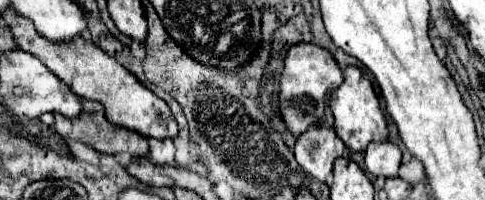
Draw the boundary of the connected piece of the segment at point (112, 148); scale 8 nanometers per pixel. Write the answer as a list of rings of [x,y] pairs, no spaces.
[[[82,101],[84,105],[84,111],[80,117],[74,117],[74,119],[66,119],[64,115],[54,115],[56,123],[54,123],[54,131],[64,137],[64,139],[74,139],[74,141],[82,141],[84,145],[96,149],[98,153],[104,153],[104,155],[116,155],[116,153],[130,153],[132,157],[146,157],[150,153],[150,147],[148,147],[148,139],[134,133],[134,131],[128,131],[124,127],[118,127],[118,125],[112,125],[106,115],[104,115],[104,107],[100,103],[92,103],[92,101]]]

